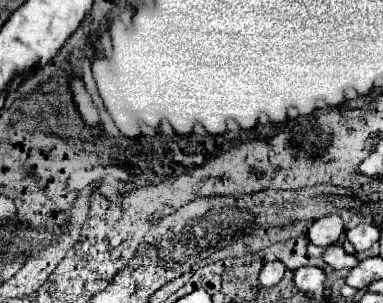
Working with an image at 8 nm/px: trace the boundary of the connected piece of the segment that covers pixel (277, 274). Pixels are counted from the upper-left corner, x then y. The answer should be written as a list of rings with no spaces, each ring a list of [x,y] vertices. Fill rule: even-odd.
[[[267,261],[267,263],[263,263],[259,281],[263,287],[273,287],[283,279],[283,273],[285,273],[285,265],[281,261]]]

